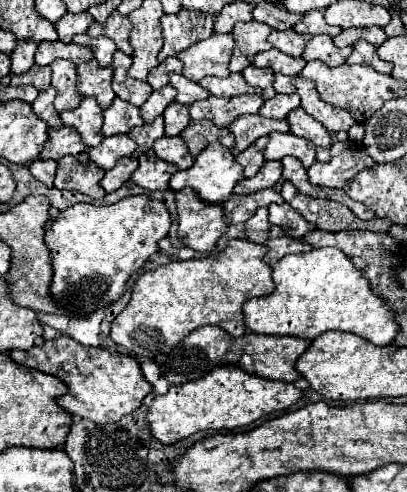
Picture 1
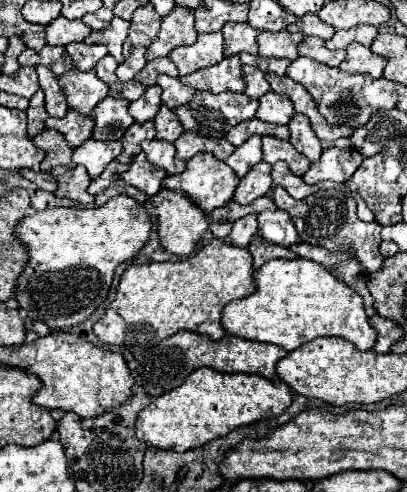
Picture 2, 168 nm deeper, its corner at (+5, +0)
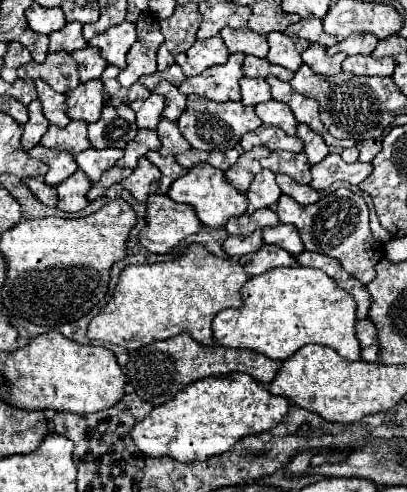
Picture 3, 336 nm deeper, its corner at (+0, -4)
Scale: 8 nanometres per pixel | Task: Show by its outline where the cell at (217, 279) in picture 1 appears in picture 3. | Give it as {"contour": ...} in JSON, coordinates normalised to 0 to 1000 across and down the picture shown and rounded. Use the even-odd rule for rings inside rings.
{"contour":[[[484,494],[464,498],[450,510],[450,518],[425,526],[425,530],[376,535],[376,539],[317,539],[297,551],[292,575],[287,575],[283,596],[268,608],[268,616],[219,657],[214,685],[233,689],[233,693],[258,693],[258,697],[273,697],[273,701],[292,701],[312,713],[342,709],[346,701],[361,701],[361,697],[376,697],[376,693],[420,689],[440,677],[469,681],[494,701],[523,701],[528,689],[523,689],[518,652],[528,648],[528,640],[538,632],[597,620],[592,583],[607,575],[607,567],[612,563],[607,563],[597,539],[572,535],[568,526],[528,522],[499,498],[484,498]]]}

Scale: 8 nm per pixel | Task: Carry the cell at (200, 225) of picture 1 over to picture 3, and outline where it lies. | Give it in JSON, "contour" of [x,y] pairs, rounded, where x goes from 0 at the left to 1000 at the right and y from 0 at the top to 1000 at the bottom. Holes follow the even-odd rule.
{"contour":[[[371,396],[361,409],[361,461],[342,490],[371,514],[415,514],[455,482],[489,474],[494,449],[459,413],[430,413],[410,396]]]}

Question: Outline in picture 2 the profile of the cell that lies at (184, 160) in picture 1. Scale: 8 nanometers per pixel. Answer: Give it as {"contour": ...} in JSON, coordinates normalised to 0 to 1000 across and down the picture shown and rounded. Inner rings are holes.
{"contour":[[[373,283],[373,287],[354,287],[344,299],[354,303],[359,319],[364,319],[378,335],[388,335],[393,343],[403,343],[413,356],[432,356],[432,352],[447,352],[447,348],[452,348],[452,335],[457,335],[457,331],[428,319],[432,303],[428,303],[423,291]]]}

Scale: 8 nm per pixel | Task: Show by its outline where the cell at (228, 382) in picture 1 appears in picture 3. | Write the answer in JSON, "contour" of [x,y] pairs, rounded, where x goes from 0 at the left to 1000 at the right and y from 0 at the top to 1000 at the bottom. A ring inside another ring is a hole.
{"contour":[[[563,758],[543,766],[504,766],[464,778],[405,823],[381,827],[322,880],[332,904],[366,929],[425,929],[464,941],[553,921],[597,888],[646,880],[690,860],[710,835],[710,811],[671,803],[656,787],[607,758]]]}

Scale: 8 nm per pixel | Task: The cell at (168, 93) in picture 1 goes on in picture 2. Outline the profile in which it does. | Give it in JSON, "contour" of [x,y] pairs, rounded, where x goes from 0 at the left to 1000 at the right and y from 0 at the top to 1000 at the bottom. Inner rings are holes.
{"contour":[[[378,173],[378,177],[364,177],[359,181],[359,189],[344,197],[344,201],[334,201],[334,205],[324,205],[319,209],[319,234],[339,246],[339,250],[359,250],[359,246],[373,246],[378,238],[383,238],[383,230],[388,230],[388,222],[393,222],[393,189],[398,189],[398,181],[388,177],[388,173]]]}

